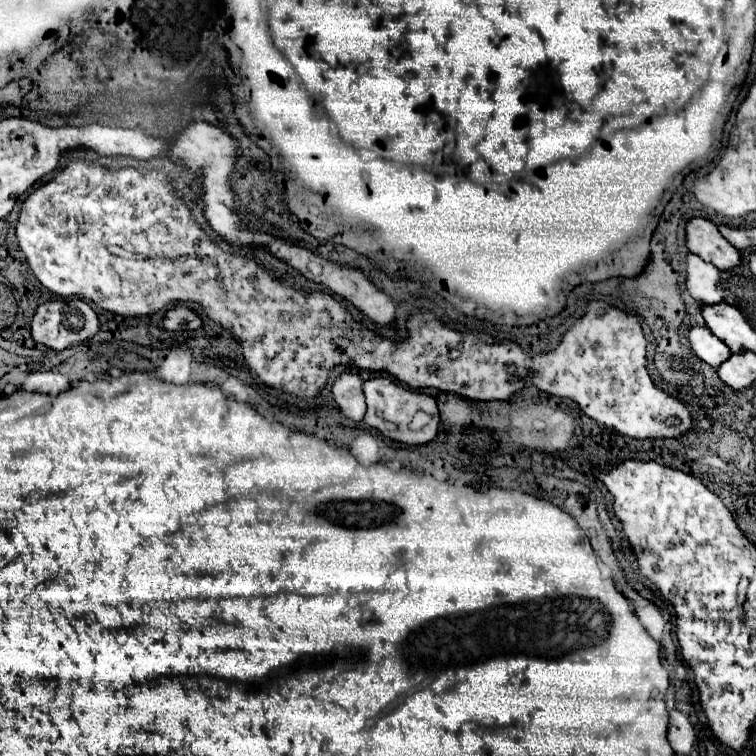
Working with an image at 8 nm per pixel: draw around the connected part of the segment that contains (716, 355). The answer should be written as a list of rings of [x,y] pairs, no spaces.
[[[694,326],[688,338],[694,354],[714,368],[718,368],[722,362],[726,362],[732,356],[730,348],[726,348],[726,344],[718,340],[706,326]]]

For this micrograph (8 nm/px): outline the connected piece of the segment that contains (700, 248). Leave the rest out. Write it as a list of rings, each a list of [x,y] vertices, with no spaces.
[[[692,218],[688,222],[686,244],[692,254],[700,256],[704,262],[710,262],[720,270],[732,270],[742,264],[740,250],[726,242],[716,224],[706,218]]]

